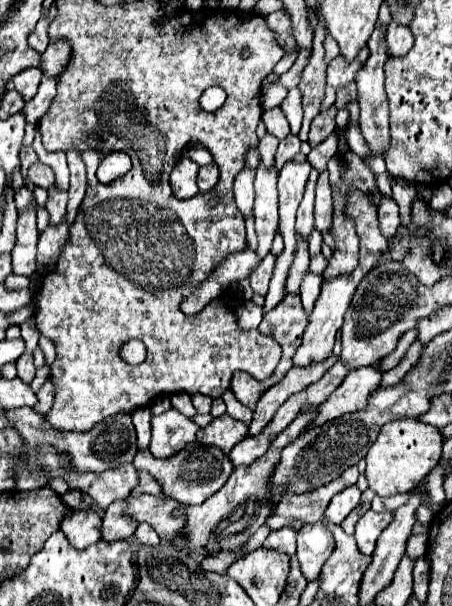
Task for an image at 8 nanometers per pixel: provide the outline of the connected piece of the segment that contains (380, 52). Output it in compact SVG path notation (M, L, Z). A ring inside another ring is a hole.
M376 24L376 30L372 32L370 40L368 40L368 48L370 48L370 58L364 64L364 68L356 74L356 84L358 84L358 104L360 104L360 128L362 128L362 136L368 142L368 146L372 148L372 152L376 152L378 156L384 156L384 152L388 152L388 144L390 144L390 122L388 122L388 98L384 92L384 62L388 58L386 54L386 42L384 42L384 28L380 24Z

